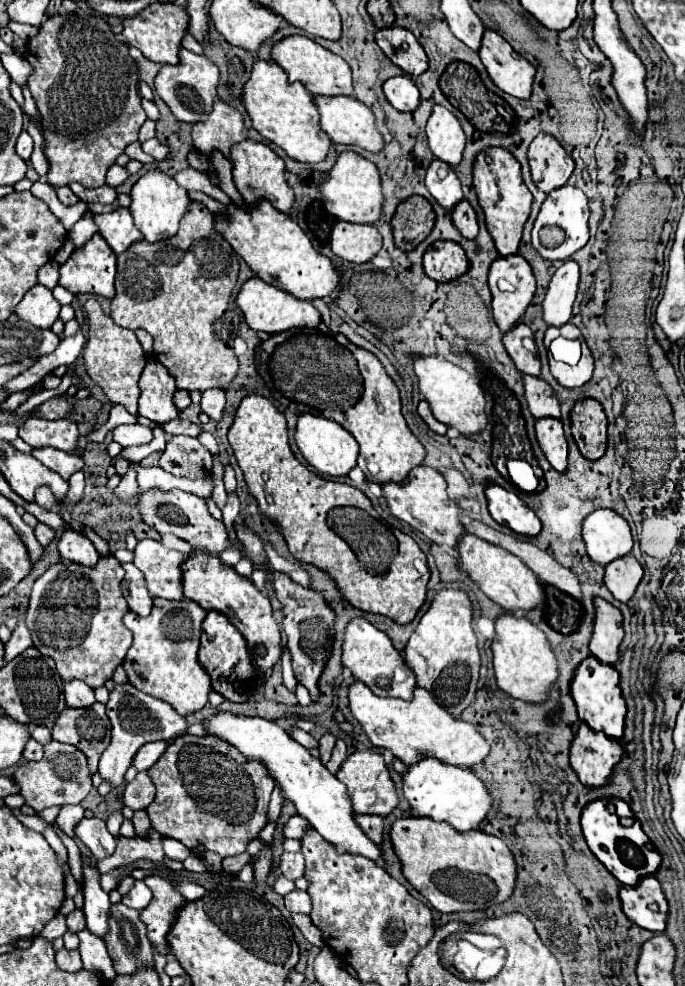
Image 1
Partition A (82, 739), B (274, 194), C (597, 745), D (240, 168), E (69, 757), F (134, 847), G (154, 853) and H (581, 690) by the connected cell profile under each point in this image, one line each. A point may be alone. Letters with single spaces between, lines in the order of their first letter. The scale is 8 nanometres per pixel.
A
B D
C
E
F G
H

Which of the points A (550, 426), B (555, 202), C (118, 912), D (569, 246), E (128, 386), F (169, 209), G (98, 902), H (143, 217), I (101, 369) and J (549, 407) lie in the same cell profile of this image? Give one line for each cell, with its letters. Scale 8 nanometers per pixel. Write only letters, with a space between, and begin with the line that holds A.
A
B D
C
E I
F H
G
J

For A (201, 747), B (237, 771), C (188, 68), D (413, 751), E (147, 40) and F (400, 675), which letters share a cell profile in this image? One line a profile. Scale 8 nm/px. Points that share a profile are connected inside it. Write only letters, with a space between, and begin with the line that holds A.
A B
C
D
E
F

